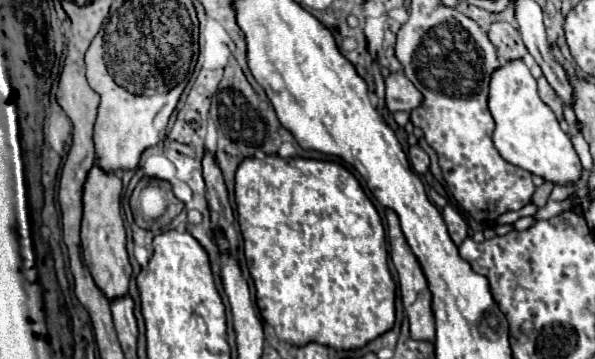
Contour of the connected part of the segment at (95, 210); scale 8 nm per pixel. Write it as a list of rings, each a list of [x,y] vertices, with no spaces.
[[[94,162],[84,182],[84,216],[82,216],[82,248],[86,266],[98,288],[106,294],[106,298],[124,296],[128,292],[128,280],[132,274],[132,266],[126,254],[126,232],[120,214],[120,194],[122,180],[116,172],[106,172]]]

